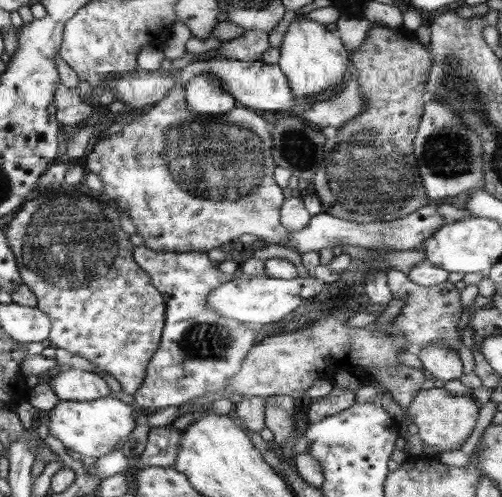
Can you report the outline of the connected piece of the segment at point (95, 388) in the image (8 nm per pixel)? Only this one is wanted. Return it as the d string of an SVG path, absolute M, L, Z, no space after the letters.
M68 367L52 377L49 386L62 401L93 401L111 393L108 382L100 375Z

